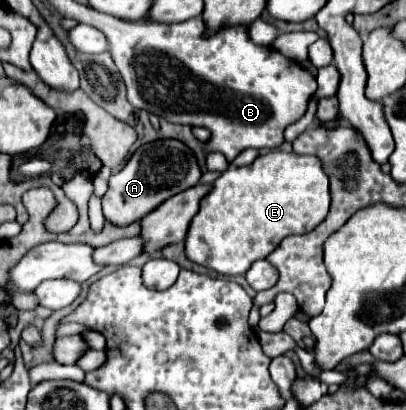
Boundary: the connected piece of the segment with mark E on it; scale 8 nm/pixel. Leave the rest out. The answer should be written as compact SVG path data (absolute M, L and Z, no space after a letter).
M281 150L267 152L259 156L249 166L229 166L215 182L211 192L201 200L199 212L191 220L185 238L185 256L205 268L211 268L225 276L245 274L251 264L259 258L267 258L279 242L293 234L307 234L317 224L321 224L329 210L329 180L323 172L317 156L299 156L295 152L287 154Z

